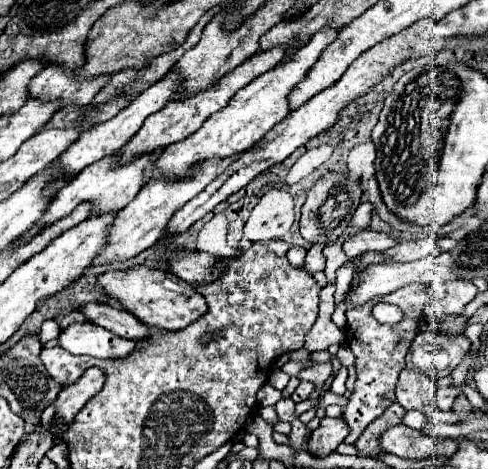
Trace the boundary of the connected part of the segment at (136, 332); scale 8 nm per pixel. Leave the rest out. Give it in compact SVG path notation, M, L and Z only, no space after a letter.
M86 303L80 307L80 311L96 325L124 337L124 339L134 339L134 341L140 341L144 339L144 333L146 333L146 325L136 319L132 313L124 311L124 309L118 309L110 303Z

